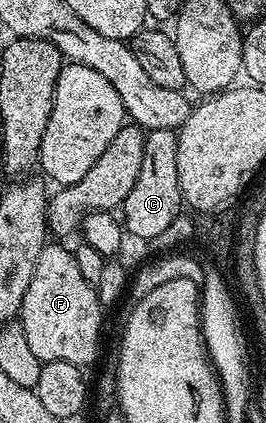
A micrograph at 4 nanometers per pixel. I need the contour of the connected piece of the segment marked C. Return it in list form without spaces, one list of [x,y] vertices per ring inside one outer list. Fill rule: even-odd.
[[[152,129],[145,136],[145,159],[141,159],[141,175],[137,175],[137,183],[133,183],[133,191],[121,206],[121,224],[128,234],[140,237],[143,241],[151,241],[163,232],[170,230],[179,216],[181,183],[177,183],[177,143],[179,135],[173,129]]]

